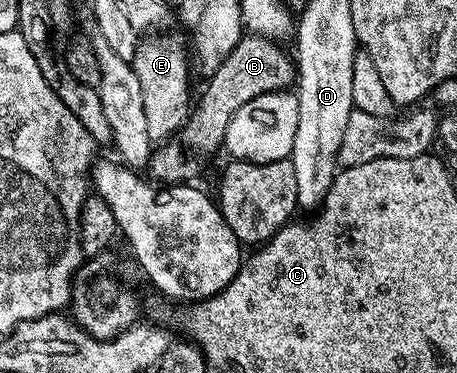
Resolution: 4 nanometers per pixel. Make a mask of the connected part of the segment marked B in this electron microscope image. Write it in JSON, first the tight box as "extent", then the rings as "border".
{"extent":[148,34,295,184],"border":[[[253,34],[245,35],[237,43],[224,62],[209,75],[202,98],[193,105],[181,131],[151,153],[148,172],[153,181],[160,184],[195,181],[208,158],[225,145],[228,124],[241,106],[260,94],[287,91],[295,83],[293,59],[281,48],[279,43]]]}

